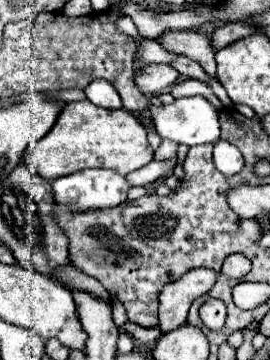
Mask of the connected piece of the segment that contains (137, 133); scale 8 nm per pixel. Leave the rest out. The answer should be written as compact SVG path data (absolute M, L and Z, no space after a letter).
M81 100L63 106L51 132L27 148L23 162L37 170L45 180L55 180L85 168L109 168L127 176L129 172L149 164L151 158L153 148L147 142L147 130L131 112L125 108L105 110L89 100Z

